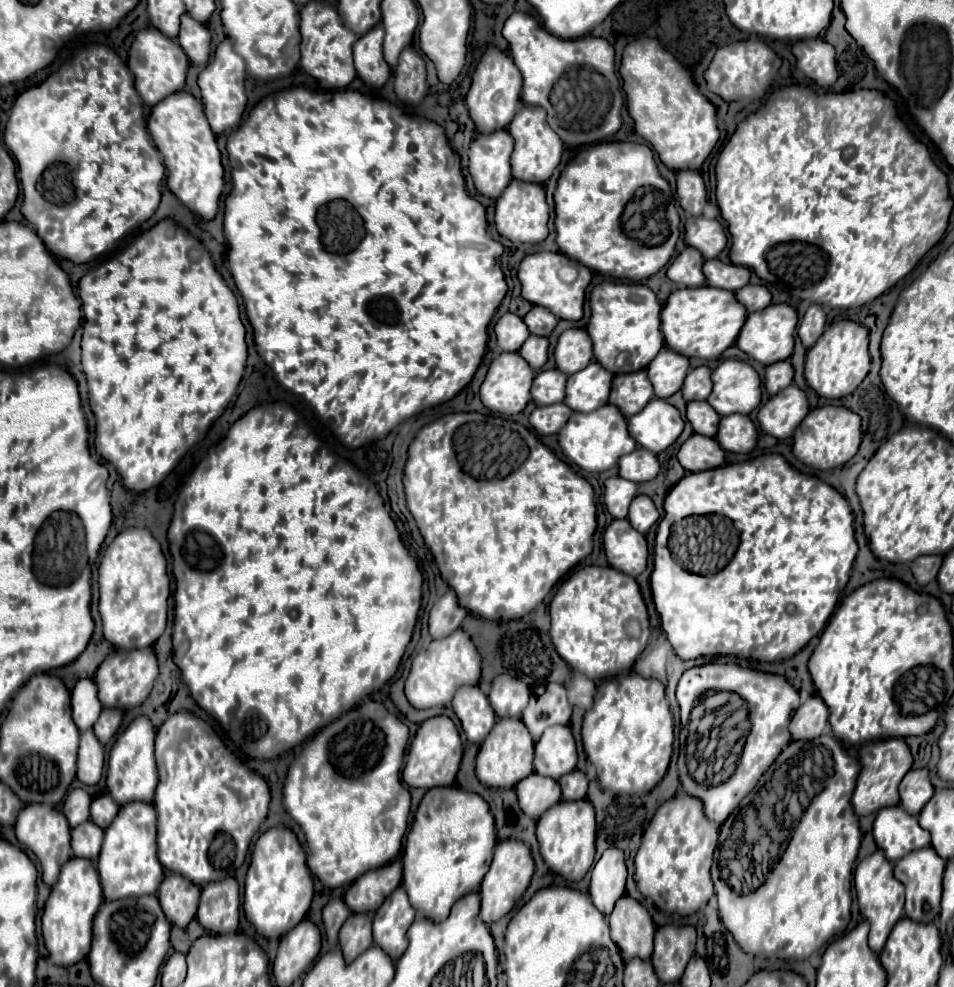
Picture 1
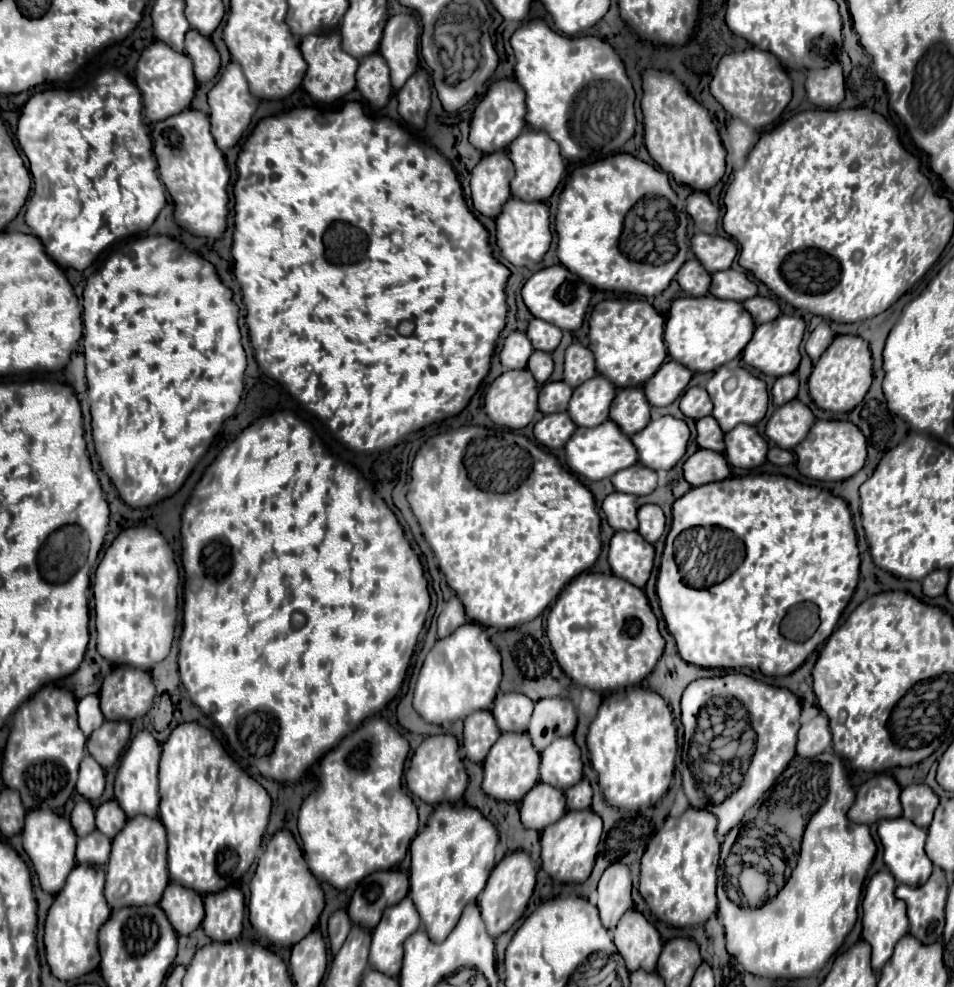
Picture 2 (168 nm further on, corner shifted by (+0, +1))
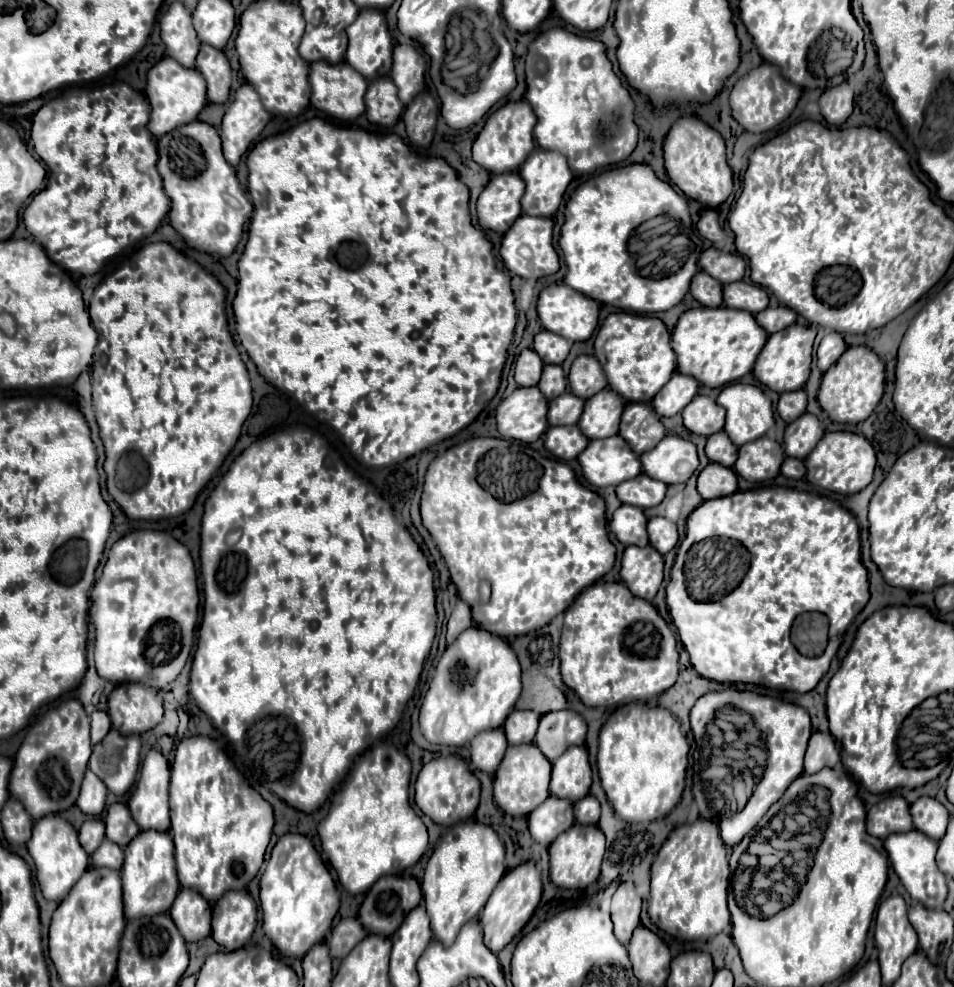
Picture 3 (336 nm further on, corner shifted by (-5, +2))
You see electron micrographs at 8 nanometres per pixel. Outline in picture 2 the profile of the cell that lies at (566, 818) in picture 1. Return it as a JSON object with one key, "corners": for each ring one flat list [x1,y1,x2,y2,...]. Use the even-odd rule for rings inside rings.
{"corners":[[592,809,566,811,556,823,540,833,542,843,542,869,562,883,584,883,594,867,598,843,602,837,602,819]]}

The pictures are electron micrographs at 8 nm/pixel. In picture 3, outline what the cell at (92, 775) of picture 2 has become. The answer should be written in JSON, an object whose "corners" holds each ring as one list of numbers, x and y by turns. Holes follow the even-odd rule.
{"corners":[[87,770,83,778,81,794,77,798,77,808,87,816,99,816,105,808,105,798,107,798,105,784,91,770]]}

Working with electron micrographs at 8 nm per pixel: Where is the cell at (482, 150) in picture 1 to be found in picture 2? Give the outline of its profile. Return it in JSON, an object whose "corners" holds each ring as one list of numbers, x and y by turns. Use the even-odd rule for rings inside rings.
{"corners":[[506,151,486,153,472,171,470,189,474,209,482,215,496,217,510,199,512,161]]}

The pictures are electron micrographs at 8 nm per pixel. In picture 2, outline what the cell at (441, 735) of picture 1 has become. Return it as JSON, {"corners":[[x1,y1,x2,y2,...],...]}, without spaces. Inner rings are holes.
{"corners":[[450,733,426,737,420,743,420,747,416,749,416,753,412,755,410,767,406,771,408,789,416,797,420,797,422,801,426,801,430,805,436,805,436,803,442,803,442,801,448,801,448,803,462,801,466,783,468,783,468,775,466,775,464,763,462,763,460,753,458,753,458,741]]}

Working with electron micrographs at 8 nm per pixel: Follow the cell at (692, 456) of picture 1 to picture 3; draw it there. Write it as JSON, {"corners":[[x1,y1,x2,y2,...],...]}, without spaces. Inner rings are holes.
{"corners":[[709,464,701,470,697,478,697,492,703,500,723,498,737,490,737,478,731,468,725,468,721,464]]}

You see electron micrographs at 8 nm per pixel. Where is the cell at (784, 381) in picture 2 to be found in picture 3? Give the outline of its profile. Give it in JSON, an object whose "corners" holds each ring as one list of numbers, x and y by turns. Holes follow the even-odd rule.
{"corners":[[795,390,793,394,783,394,777,404,777,412,783,418,785,424,791,424,801,414,805,414,807,408,807,394,805,390]]}

